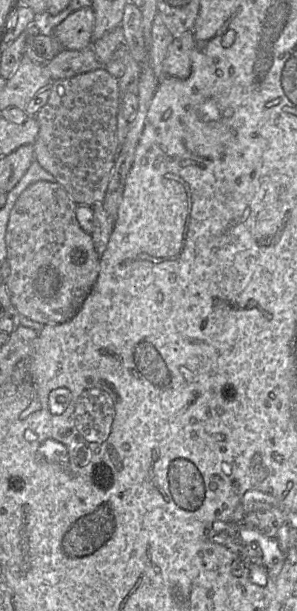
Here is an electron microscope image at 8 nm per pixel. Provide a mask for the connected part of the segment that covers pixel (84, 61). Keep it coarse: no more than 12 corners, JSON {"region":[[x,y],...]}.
{"region":[[92,47],[63,49],[45,65],[52,80],[99,66]]}

